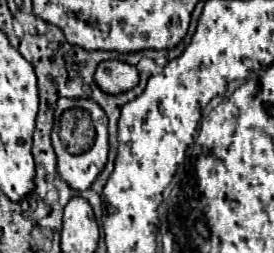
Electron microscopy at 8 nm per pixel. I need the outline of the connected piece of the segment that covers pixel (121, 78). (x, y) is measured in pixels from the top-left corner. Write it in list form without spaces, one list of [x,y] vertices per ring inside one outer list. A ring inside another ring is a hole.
[[[104,61],[98,65],[94,81],[104,93],[118,95],[138,85],[138,69],[122,61]]]

